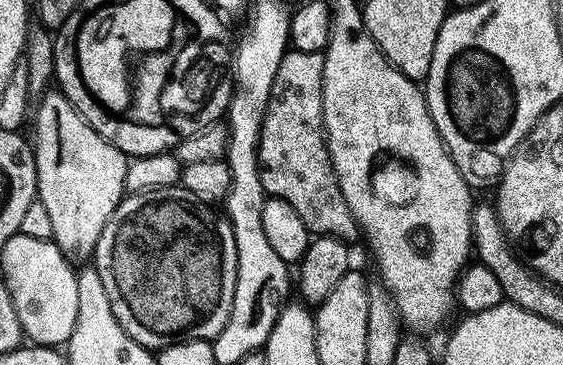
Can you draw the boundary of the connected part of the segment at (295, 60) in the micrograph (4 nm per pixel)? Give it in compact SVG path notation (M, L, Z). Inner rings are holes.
M288 48L281 63L277 67L277 75L273 75L273 87L269 91L269 103L265 107L265 119L259 136L259 174L263 184L263 192L267 197L285 199L301 215L305 227L321 237L336 237L348 243L360 240L361 230L355 221L353 211L349 211L349 203L341 193L339 177L329 155L327 132L323 122L323 72L325 63L322 53L313 51L297 51Z

